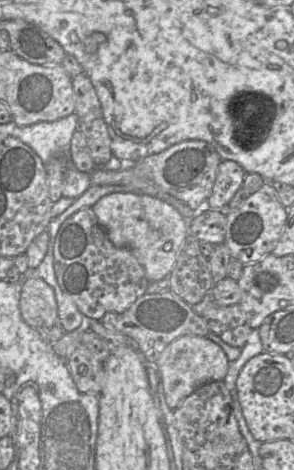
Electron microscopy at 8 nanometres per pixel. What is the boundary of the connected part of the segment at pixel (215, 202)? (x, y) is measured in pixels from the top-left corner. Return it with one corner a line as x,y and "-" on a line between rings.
221,160
211,194
206,200
206,207
226,210
230,200
242,187
246,173
236,161

